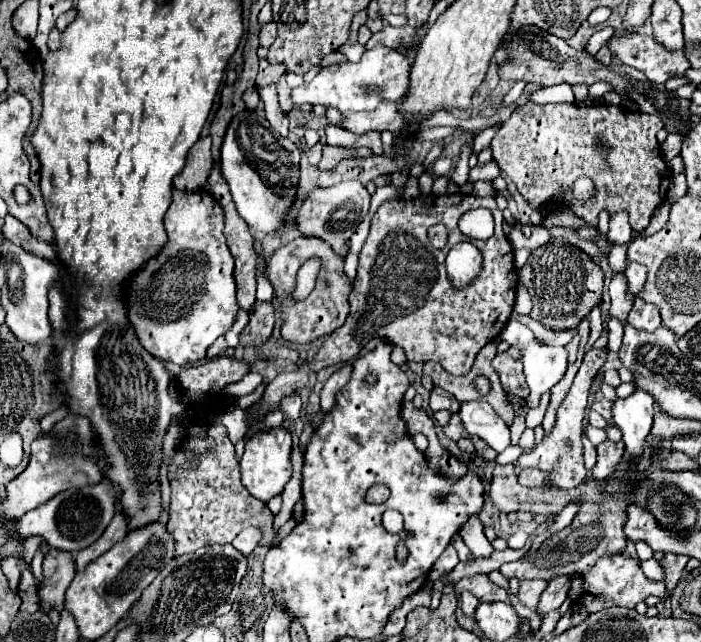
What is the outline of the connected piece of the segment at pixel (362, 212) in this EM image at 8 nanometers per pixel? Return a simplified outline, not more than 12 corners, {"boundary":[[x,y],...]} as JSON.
{"boundary":[[342,181],[310,191],[294,223],[338,257],[364,221],[370,195]]}

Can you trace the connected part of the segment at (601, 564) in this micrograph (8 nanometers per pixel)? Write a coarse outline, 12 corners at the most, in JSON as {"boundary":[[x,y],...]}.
{"boundary":[[622,553],[572,575],[568,597],[588,613],[634,609],[664,593]]}

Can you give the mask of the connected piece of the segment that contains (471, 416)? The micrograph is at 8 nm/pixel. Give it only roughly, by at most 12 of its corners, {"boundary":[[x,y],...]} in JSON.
{"boundary":[[484,401],[460,407],[462,425],[496,453],[510,445],[510,427]]}

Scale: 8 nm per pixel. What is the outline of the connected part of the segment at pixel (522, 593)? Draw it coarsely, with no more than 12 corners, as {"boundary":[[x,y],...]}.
{"boundary":[[542,579],[520,581],[518,599],[536,611],[540,593],[548,585]]}

